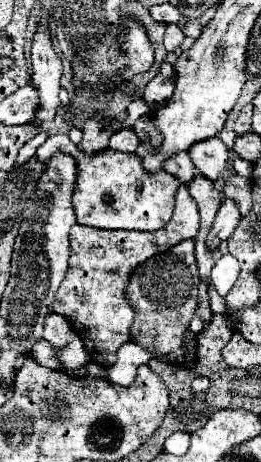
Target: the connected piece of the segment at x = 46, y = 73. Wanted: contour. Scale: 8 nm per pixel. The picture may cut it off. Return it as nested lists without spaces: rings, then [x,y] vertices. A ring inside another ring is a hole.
[[[37,27],[31,47],[33,73],[31,85],[39,91],[39,109],[35,111],[35,119],[31,123],[51,121],[59,107],[59,91],[61,91],[61,61],[53,51],[51,35],[45,27]]]

